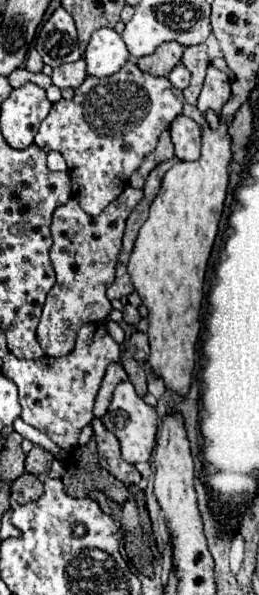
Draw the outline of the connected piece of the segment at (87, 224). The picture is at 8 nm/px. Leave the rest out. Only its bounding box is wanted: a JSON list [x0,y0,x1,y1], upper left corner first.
[38,187,144,357]

